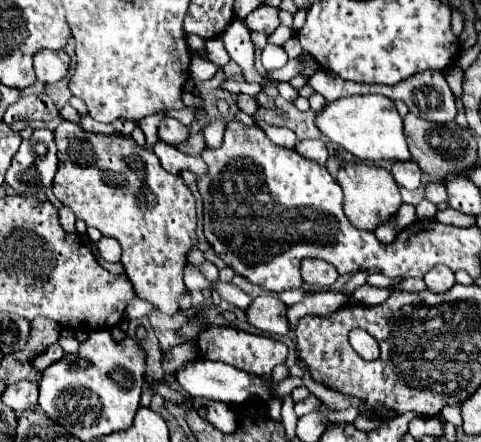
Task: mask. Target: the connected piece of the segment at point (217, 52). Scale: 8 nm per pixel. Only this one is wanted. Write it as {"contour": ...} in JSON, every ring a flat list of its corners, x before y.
{"contour":[[220,38,208,40,208,42,206,42,206,52,208,52,210,62,214,62,216,66,226,66,228,60,230,60,230,58,228,58,228,52,226,52,226,48,224,48,224,44,222,44]]}

